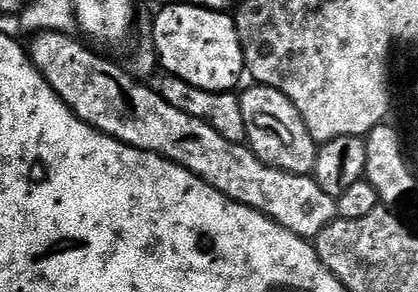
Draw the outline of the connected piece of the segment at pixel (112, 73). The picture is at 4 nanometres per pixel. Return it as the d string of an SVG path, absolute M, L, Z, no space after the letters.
M47 30L44 34L37 34L31 39L30 57L32 63L40 69L42 76L58 92L58 96L76 113L86 124L95 130L133 146L139 150L150 150L160 154L171 162L185 166L192 174L196 174L209 186L216 187L218 192L234 200L239 206L249 206L260 214L275 220L279 226L294 232L300 238L315 240L330 223L336 221L336 199L331 198L319 184L315 177L307 174L291 174L273 166L267 166L255 152L247 145L232 143L219 134L208 122L182 112L179 108L165 100L159 89L151 90L135 73L127 74L116 62L95 54L88 46L83 46L68 32L54 32Z

